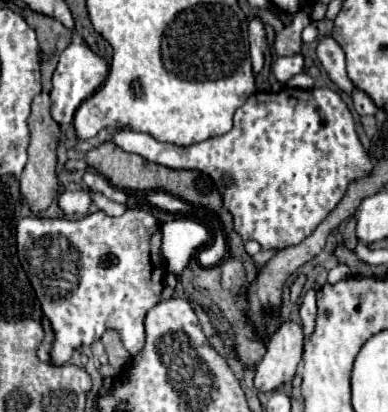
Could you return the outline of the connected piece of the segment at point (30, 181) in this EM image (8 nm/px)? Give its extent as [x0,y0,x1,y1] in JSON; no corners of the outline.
[19,93,59,213]

